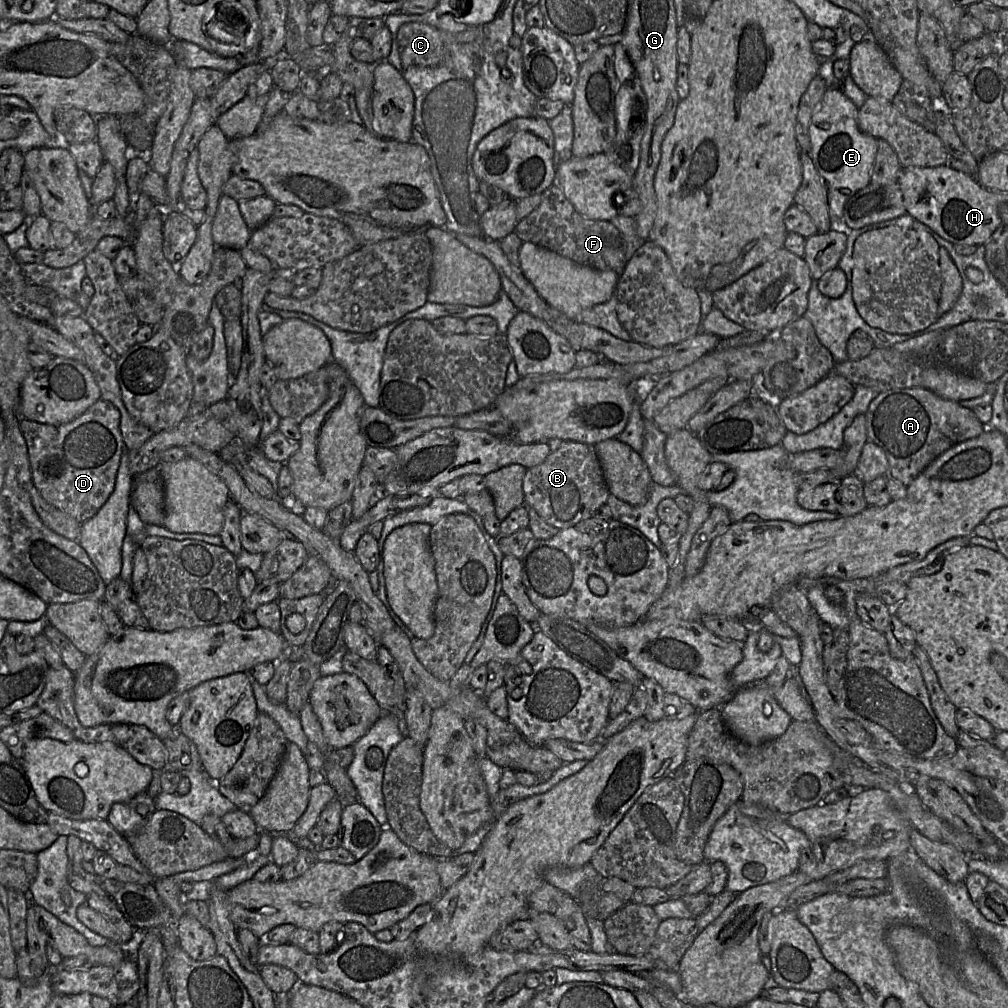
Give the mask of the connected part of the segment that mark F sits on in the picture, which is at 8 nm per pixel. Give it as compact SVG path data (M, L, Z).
M556 184L542 194L539 206L520 220L514 232L522 242L532 242L578 264L621 274L626 263L626 242L621 232L606 220L590 220L580 215Z

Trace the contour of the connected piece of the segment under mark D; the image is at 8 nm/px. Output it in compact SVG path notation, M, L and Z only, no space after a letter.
M99 399L68 423L51 425L27 419L20 421L34 486L46 502L81 524L97 514L114 491L125 447L120 418L119 410L111 402Z

